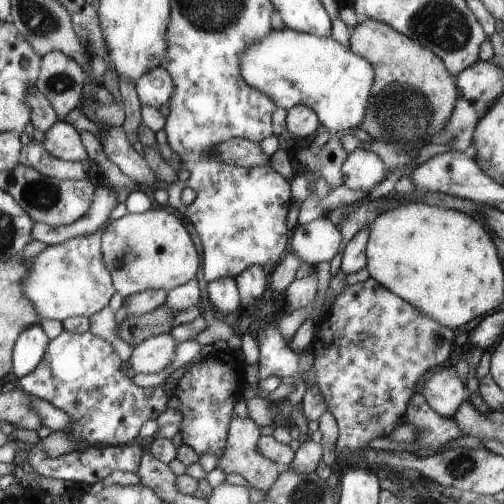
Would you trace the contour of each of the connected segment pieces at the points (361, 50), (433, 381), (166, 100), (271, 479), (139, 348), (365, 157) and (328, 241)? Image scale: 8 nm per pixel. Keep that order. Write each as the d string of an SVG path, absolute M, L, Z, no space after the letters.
M366 19L352 29L349 47L375 67L375 88L368 100L367 118L360 126L370 140L398 142L400 150L416 148L420 152L422 144L432 142L448 128L455 114L459 88L455 75L431 49L396 32L392 25Z
M445 365L435 369L420 384L420 392L428 406L444 418L456 414L460 404L466 400L467 386L456 372L456 366Z
M161 66L152 68L152 72L148 72L139 80L135 89L142 105L156 107L160 110L166 110L170 106L170 100L174 94L172 78L166 72L166 68Z
M232 416L230 426L228 426L226 450L222 458L217 460L216 468L221 469L226 476L232 473L242 476L248 482L246 485L248 488L256 488L266 495L268 488L276 482L283 468L260 454L258 450L258 438L262 434L260 428L261 426L256 425L250 418Z
M170 333L147 338L134 346L128 364L134 374L158 373L172 362L174 348L176 348L176 342Z
M356 149L343 164L343 184L350 190L370 193L389 172L380 156L368 150Z
M328 216L302 225L298 223L292 232L290 254L296 254L303 263L313 267L319 262L331 261L342 250L342 233Z

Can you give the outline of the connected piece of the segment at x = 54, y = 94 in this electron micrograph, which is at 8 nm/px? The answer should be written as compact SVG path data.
M50 51L42 57L37 90L64 121L68 112L79 106L84 80L85 70L75 60L62 52Z

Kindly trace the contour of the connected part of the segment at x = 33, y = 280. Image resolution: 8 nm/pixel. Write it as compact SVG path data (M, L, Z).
M104 227L90 236L74 237L62 244L49 245L30 260L32 272L28 272L24 280L24 296L36 306L36 312L44 320L53 318L62 322L71 316L90 318L108 307L112 294L118 290L114 290L111 271L102 262L102 232Z

